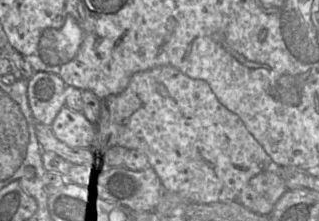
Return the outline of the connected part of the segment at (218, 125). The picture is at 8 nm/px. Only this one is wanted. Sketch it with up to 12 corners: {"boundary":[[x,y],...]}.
{"boundary":[[172,66],[101,99],[88,151],[145,154],[165,192],[236,201],[273,167]]}

